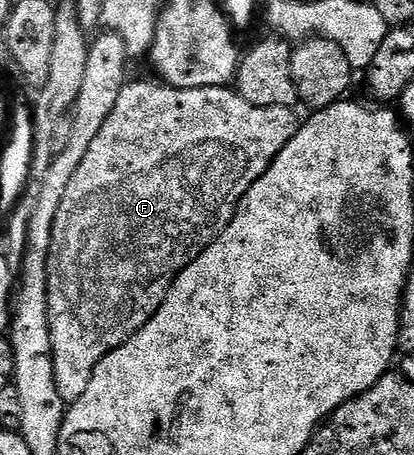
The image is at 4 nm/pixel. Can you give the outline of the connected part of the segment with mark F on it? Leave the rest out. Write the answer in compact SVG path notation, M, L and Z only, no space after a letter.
M126 81L119 92L119 100L115 100L115 108L107 116L103 128L99 128L99 136L91 140L91 148L87 148L87 156L83 156L83 164L71 176L71 184L67 184L67 192L63 192L63 200L59 203L59 212L55 212L55 226L51 232L51 250L47 260L47 304L49 305L49 323L51 324L51 352L55 368L55 388L59 396L67 404L75 403L83 392L87 392L87 384L91 384L93 369L119 344L123 344L163 304L165 294L177 279L178 273L189 266L210 246L227 228L227 224L235 216L237 206L243 196L267 172L267 168L287 148L287 144L295 136L299 125L298 111L292 106L279 108L259 108L237 93L229 86L215 88L175 88L166 86L160 81L133 82Z

